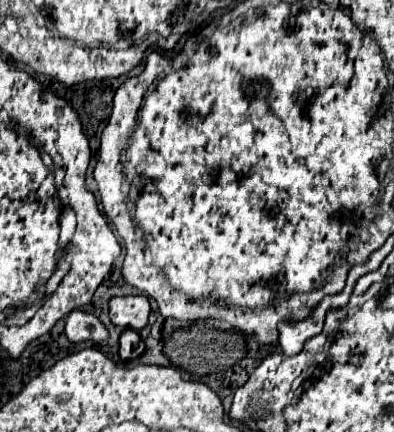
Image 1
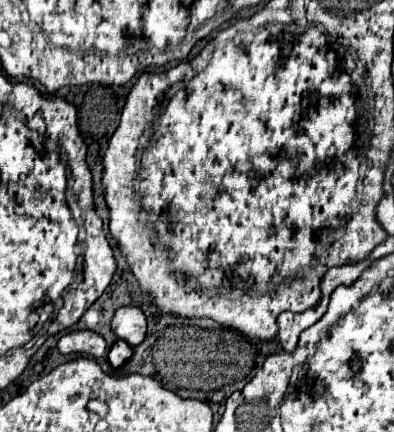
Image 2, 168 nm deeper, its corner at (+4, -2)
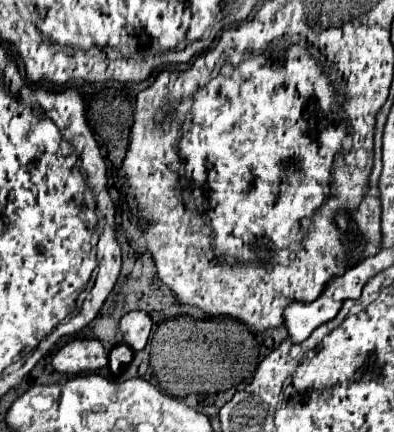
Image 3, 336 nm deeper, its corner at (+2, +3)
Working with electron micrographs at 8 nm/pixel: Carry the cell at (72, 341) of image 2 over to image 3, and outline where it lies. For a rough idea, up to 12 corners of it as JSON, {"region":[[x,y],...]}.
{"region":[[73,340],[53,356],[65,374],[97,372],[109,362],[99,340]]}

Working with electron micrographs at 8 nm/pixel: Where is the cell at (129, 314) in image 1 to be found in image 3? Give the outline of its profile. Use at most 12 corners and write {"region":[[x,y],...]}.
{"region":[[135,310],[121,318],[121,334],[131,350],[147,344],[151,318]]}

